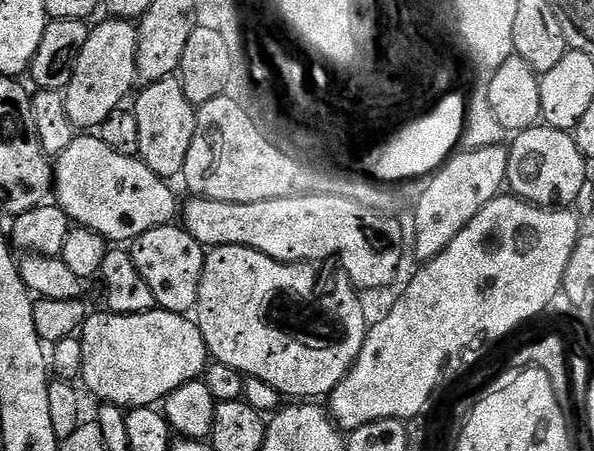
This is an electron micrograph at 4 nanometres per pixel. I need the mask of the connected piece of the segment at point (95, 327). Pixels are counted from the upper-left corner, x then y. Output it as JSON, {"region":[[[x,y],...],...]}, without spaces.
{"region":[[[161,308],[143,314],[101,313],[91,313],[80,331],[82,340],[80,382],[83,387],[86,385],[96,397],[103,398],[114,406],[154,408],[172,392],[176,392],[176,388],[189,382],[199,381],[205,375],[208,363],[211,361],[210,349],[206,347],[204,336],[193,317],[168,312]]]}

